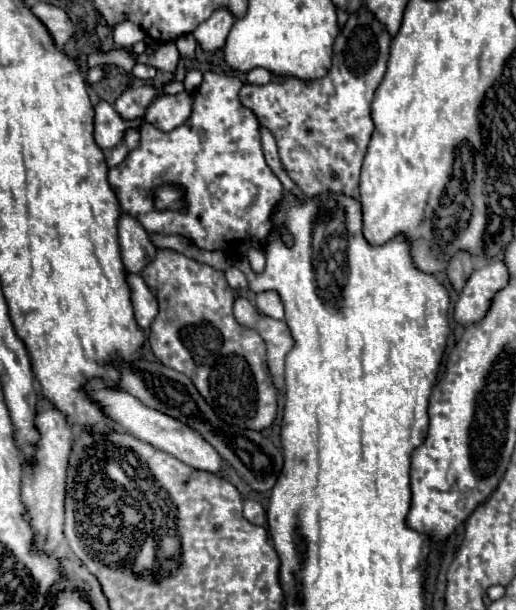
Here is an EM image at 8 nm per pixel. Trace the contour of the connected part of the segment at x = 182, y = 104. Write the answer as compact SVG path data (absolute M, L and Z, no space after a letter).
M184 90L176 96L168 96L168 94L158 96L148 106L144 120L148 124L154 124L158 130L170 132L176 126L184 124L188 120L190 112L192 112L192 96L190 96L190 92Z

